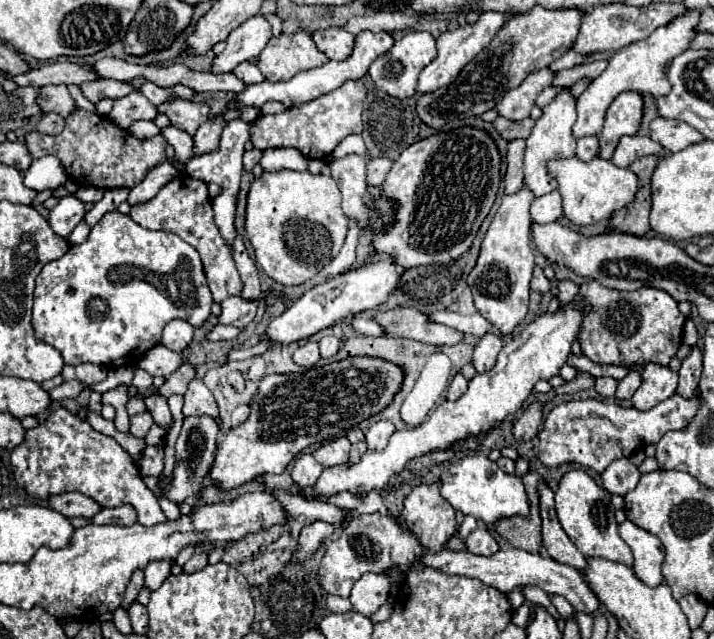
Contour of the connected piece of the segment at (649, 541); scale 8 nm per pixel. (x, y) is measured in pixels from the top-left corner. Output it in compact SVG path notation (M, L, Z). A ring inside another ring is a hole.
M628 519L624 523L620 523L618 533L634 553L632 569L638 575L638 579L642 579L650 587L660 585L664 581L664 577L660 573L660 567L664 561L664 547L662 547L660 539L650 535L648 531L640 529L638 525L634 525Z

